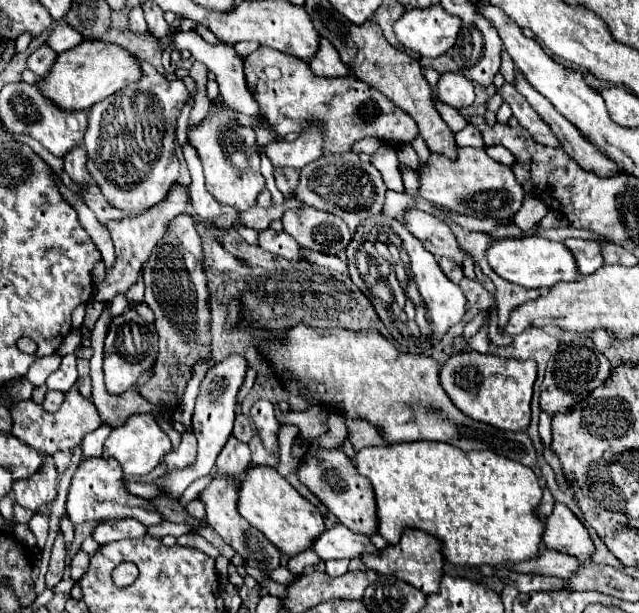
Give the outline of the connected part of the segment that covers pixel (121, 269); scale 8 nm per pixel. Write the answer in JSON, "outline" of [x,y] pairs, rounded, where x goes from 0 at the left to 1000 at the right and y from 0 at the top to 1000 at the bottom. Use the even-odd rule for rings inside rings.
{"outline":[[[274,300],[261,323],[252,326],[252,333],[246,333],[246,339],[236,339],[230,346],[218,352],[197,352],[189,359],[174,359],[167,362],[166,370],[174,378],[177,400],[180,403],[182,424],[177,440],[167,447],[167,454],[149,467],[149,486],[158,486],[158,493],[171,493],[177,489],[180,480],[186,476],[199,476],[218,454],[218,440],[224,437],[227,424],[236,418],[243,398],[258,385],[264,362],[286,349],[296,339],[296,307],[290,300]]]}

